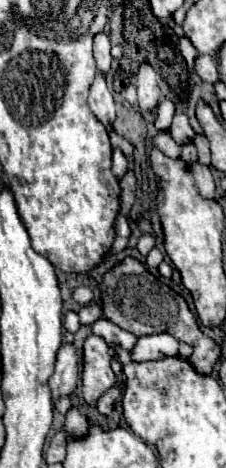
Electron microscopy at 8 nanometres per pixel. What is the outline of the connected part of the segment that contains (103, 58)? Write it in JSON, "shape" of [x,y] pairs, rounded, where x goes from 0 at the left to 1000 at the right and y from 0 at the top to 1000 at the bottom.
{"shape":[[[442,68],[416,81],[416,124],[425,124],[434,150],[451,150],[451,154],[487,150],[496,120],[487,120],[487,81],[469,68]]]}

